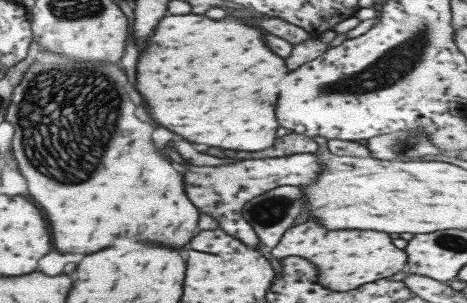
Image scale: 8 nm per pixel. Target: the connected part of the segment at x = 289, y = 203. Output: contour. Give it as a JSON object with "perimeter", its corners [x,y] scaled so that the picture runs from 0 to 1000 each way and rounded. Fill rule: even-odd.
{"perimeter":[[[595,614],[548,647],[548,660],[540,653],[525,667],[514,700],[518,719],[548,766],[552,792],[565,812],[582,818],[591,812],[604,772],[570,772],[570,719],[578,739],[587,739],[595,766],[608,766],[612,752],[625,746],[625,726],[642,706],[647,686],[651,686],[651,653],[647,653],[642,620]]]}

